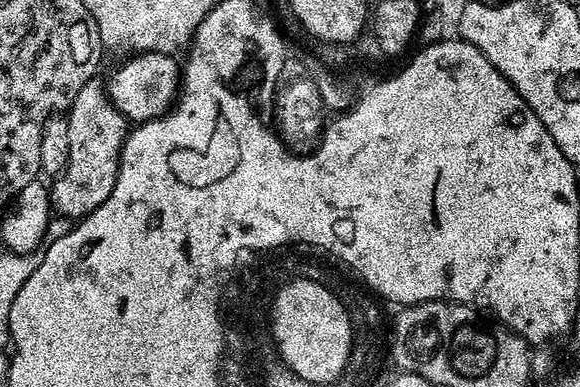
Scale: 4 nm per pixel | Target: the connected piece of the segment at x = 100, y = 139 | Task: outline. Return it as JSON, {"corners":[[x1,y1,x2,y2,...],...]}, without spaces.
{"corners":[[97,78,89,79,84,89,76,93,76,101,72,101,68,112,66,169,50,187,50,193,56,193,53,210,59,216,75,221,85,219,100,205,104,205,104,201,108,201,118,180,118,160,122,157,122,147,128,134,127,119,114,108,105,86,98,82]]}

